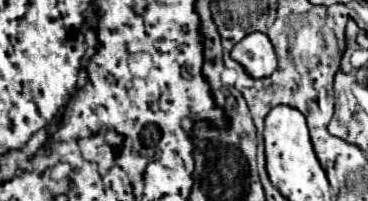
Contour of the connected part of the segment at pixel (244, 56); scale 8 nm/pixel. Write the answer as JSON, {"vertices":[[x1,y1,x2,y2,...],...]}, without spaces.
{"vertices":[[251,33,241,43,237,43,231,51,231,57,243,65,243,69,255,77,269,77,277,67,277,57,273,45,265,33]]}

